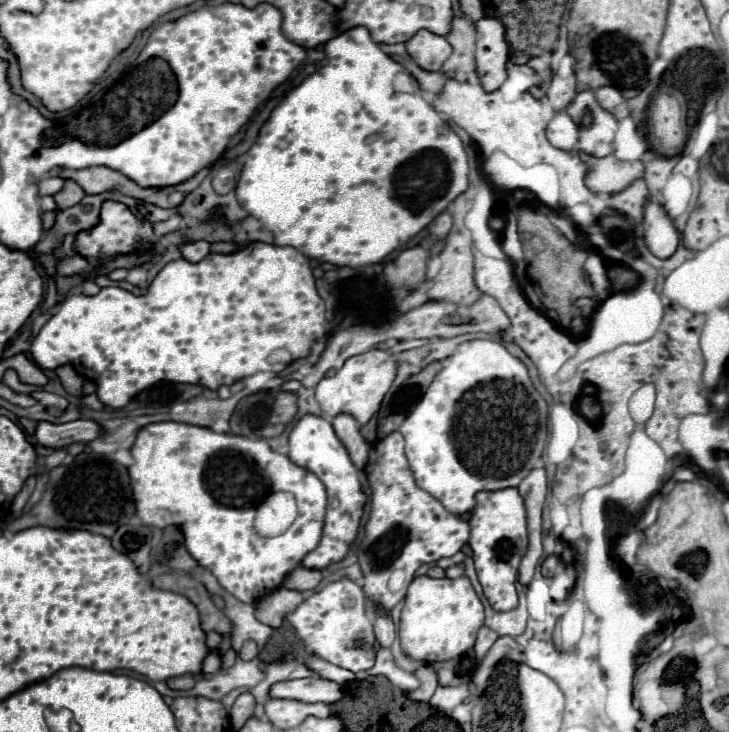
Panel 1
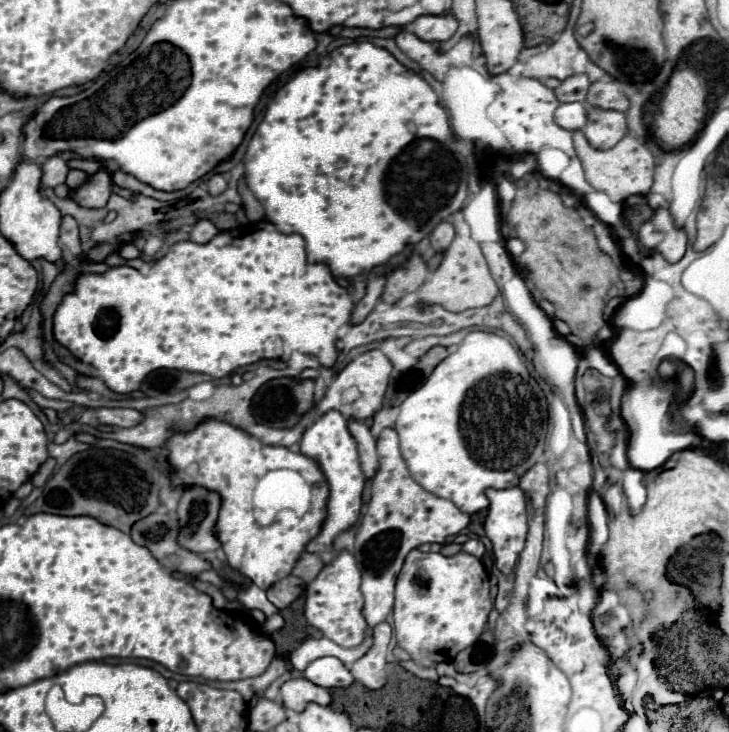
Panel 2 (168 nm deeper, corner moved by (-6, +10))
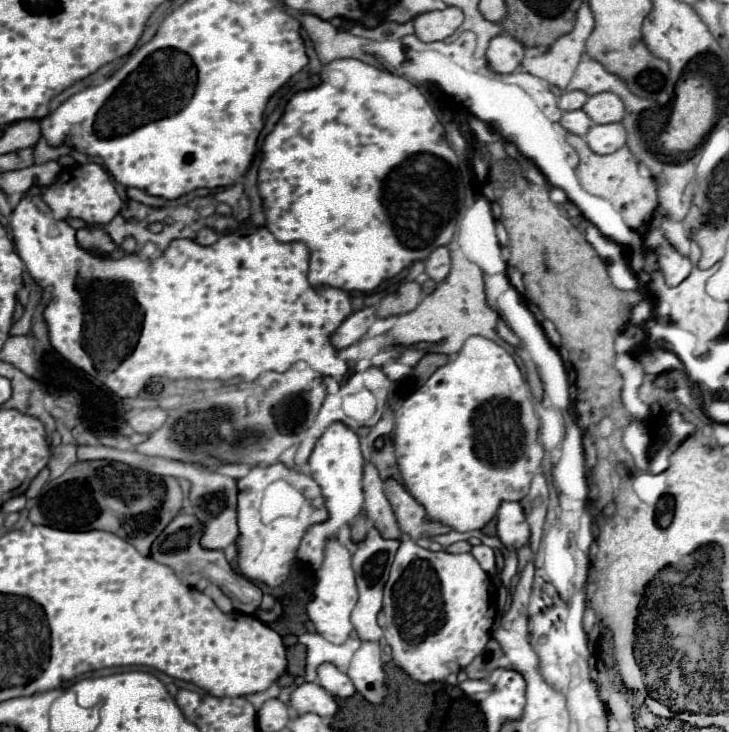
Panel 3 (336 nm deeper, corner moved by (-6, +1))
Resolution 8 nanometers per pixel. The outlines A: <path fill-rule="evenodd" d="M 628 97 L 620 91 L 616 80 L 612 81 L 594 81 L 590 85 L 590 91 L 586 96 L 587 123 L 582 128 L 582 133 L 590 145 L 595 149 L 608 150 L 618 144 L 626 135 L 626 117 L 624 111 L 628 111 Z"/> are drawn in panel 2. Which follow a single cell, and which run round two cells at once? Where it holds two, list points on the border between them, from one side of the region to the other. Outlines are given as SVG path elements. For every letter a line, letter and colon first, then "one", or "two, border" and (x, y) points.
A: two, border (587, 106), (592, 105), (604, 109), (614, 109), (623, 113)

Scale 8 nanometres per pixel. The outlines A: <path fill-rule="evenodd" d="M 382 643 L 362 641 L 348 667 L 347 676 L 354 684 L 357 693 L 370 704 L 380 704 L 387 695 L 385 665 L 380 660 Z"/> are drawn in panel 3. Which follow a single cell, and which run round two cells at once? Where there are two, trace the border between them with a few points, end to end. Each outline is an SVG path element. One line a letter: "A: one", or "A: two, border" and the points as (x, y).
A: one

